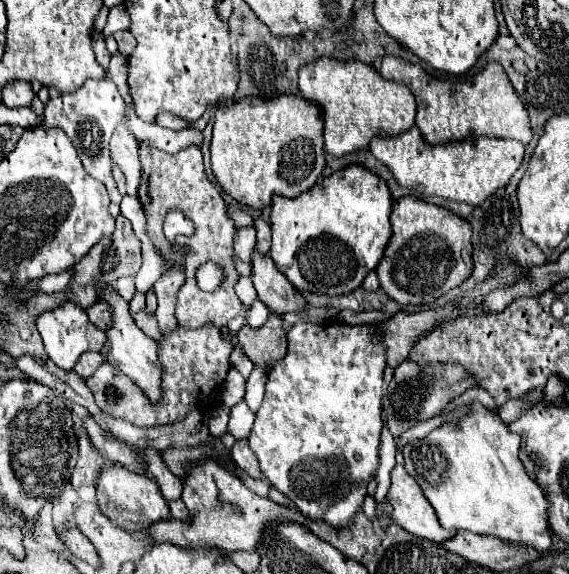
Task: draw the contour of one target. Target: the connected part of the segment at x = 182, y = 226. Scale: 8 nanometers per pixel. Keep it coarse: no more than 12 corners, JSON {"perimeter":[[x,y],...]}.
{"perimeter":[[171,211],[165,219],[165,235],[193,235],[193,223],[181,213]]}

